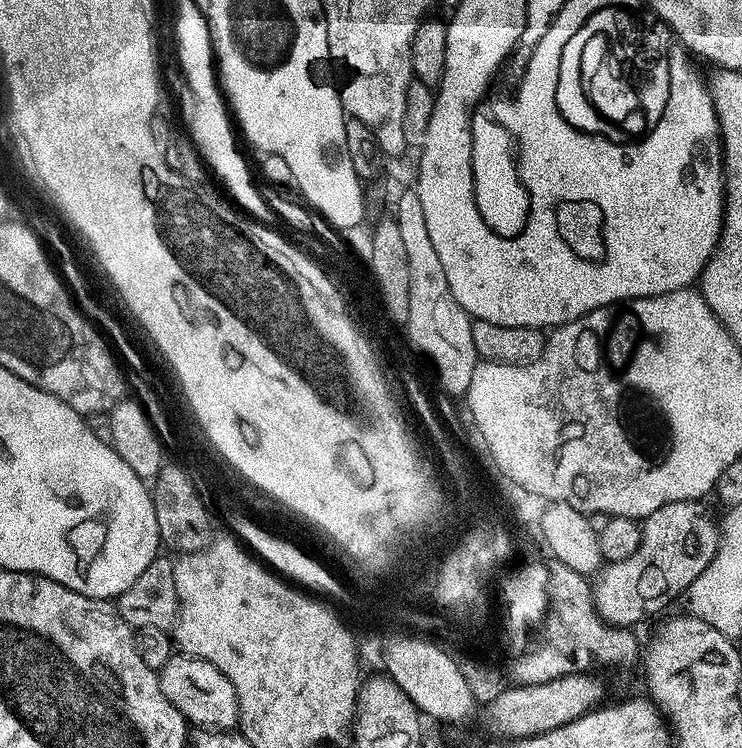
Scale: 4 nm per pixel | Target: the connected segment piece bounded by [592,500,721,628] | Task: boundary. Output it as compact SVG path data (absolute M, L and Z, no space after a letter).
M679 500L662 506L662 510L654 510L654 514L643 517L642 542L638 544L638 550L630 554L630 558L622 558L622 562L608 564L595 577L592 597L596 603L598 614L608 624L615 628L632 628L643 622L647 616L668 608L676 599L683 597L694 578L710 566L710 562L716 557L716 551L720 545L720 529L718 516L715 516L707 508L704 500Z

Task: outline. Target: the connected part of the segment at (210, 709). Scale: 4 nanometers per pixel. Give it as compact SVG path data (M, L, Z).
M177 651L158 671L162 694L184 715L189 725L196 728L232 730L237 727L240 707L234 686L214 662L206 662L197 656L187 656Z

